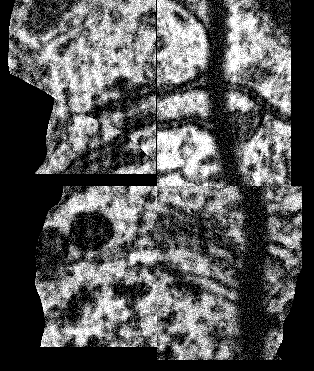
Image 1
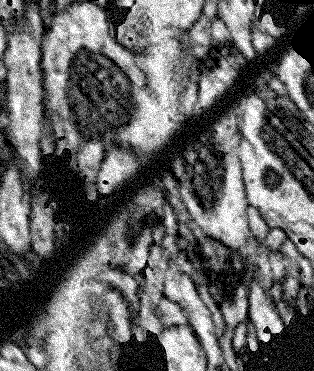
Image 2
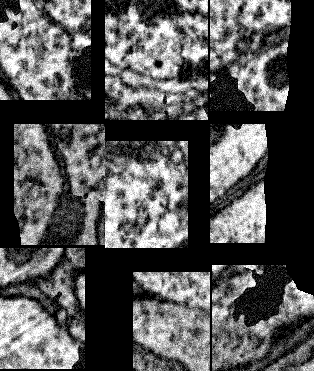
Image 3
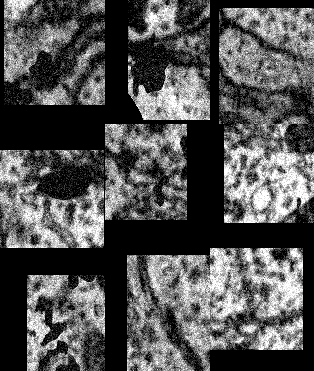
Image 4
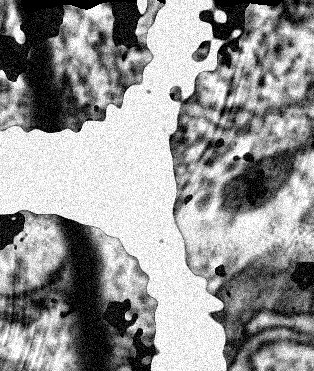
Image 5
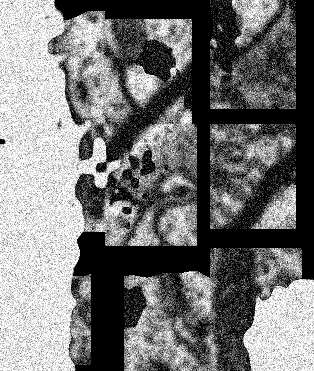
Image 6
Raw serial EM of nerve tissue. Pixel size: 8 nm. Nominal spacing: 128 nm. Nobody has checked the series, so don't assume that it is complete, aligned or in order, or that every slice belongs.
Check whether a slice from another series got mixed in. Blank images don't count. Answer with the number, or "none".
2

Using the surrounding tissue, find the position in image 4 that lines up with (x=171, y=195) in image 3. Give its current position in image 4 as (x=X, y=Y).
(x=262, y=174)

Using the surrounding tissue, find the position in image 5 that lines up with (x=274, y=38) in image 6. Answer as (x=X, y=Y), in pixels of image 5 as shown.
(x=55, y=262)

